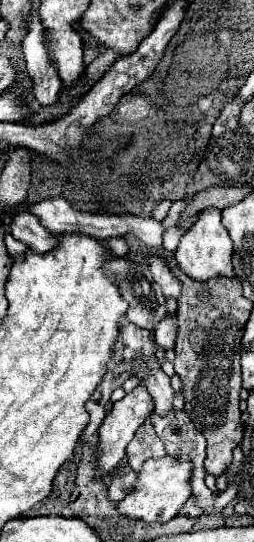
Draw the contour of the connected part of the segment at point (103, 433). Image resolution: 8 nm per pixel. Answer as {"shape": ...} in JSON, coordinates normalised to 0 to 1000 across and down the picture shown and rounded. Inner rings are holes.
{"shape":[[[543,710],[528,721],[496,725],[488,736],[457,740],[433,755],[433,762],[409,769],[394,795],[386,795],[386,876],[425,876],[496,839],[496,821],[520,814],[520,803],[535,799],[535,792],[567,780],[567,773],[583,773],[606,758],[606,744],[598,744],[598,729],[583,725],[583,718],[567,710]]]}

